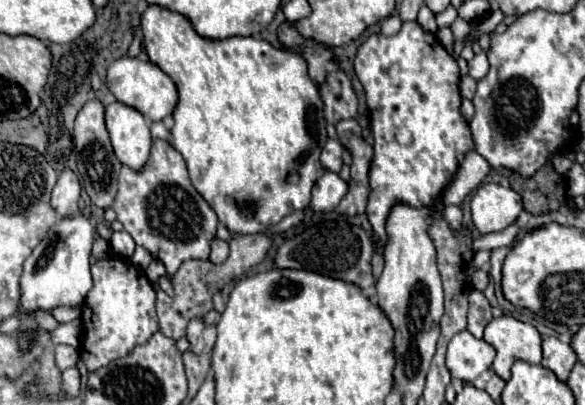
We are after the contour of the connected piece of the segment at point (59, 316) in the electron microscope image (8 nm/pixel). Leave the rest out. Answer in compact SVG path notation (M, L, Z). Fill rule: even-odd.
M54 308L54 312L50 312L58 322L72 322L74 318L78 318L78 310L76 308Z

